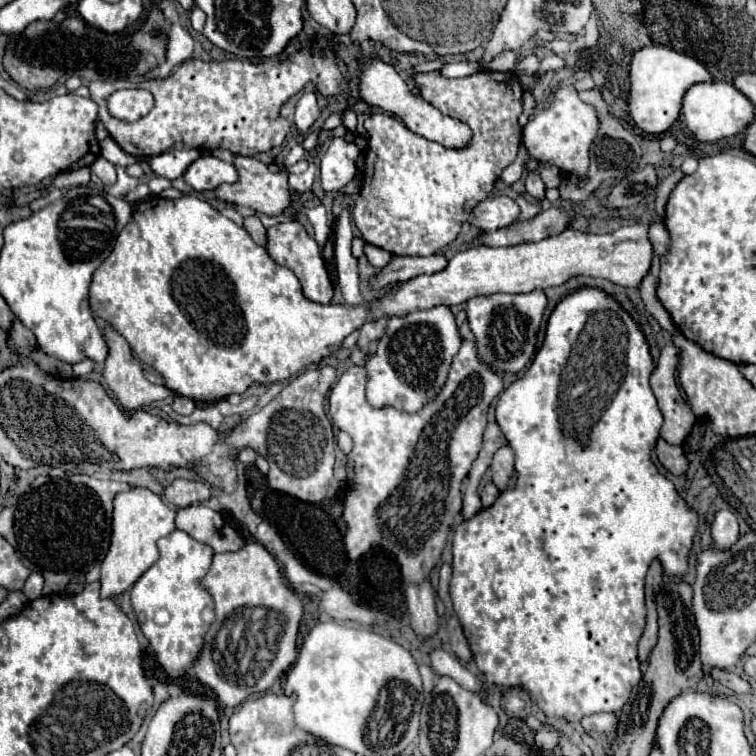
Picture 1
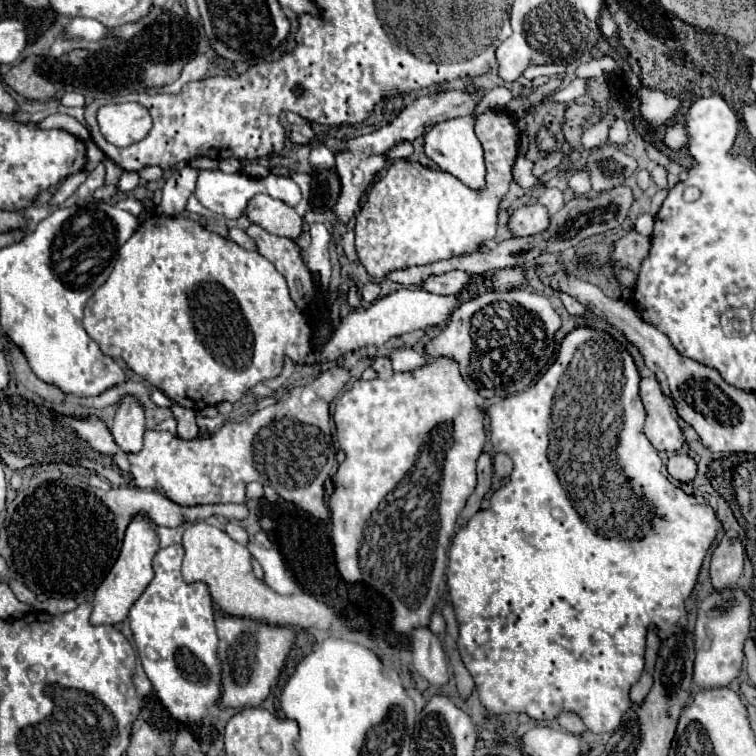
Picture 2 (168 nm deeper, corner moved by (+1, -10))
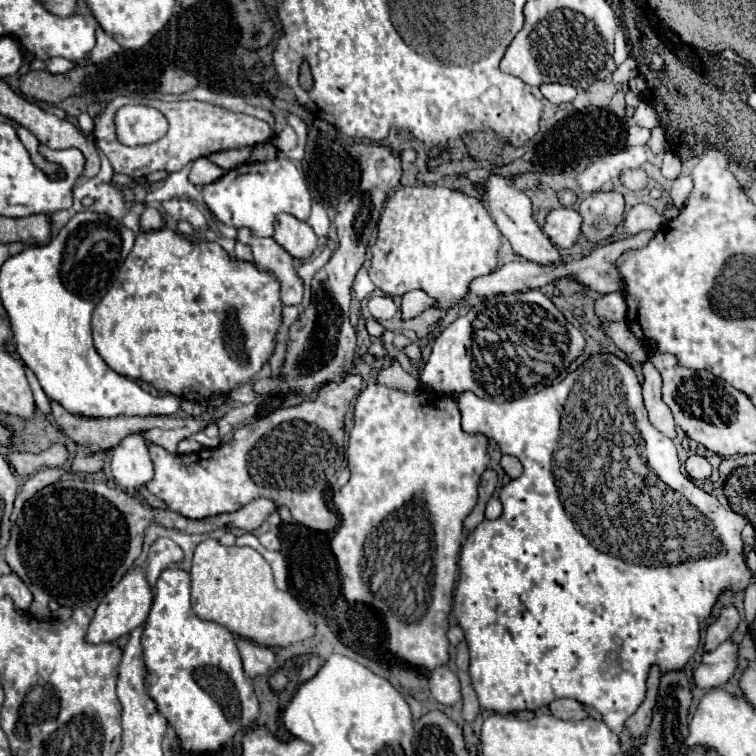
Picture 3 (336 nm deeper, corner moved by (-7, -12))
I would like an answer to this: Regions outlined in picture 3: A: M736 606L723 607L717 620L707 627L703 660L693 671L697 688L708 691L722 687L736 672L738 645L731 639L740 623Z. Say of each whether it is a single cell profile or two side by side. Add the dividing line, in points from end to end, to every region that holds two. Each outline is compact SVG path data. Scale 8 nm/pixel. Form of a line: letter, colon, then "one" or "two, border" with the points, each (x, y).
A: two, border (730, 639), (721, 642), (711, 651), (705, 653)

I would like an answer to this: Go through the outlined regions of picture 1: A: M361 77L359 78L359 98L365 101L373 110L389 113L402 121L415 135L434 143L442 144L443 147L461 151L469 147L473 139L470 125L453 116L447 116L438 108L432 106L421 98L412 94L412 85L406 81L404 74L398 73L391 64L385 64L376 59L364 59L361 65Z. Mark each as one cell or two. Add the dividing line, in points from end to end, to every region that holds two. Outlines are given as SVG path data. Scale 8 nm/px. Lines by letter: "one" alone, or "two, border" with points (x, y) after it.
A: one

